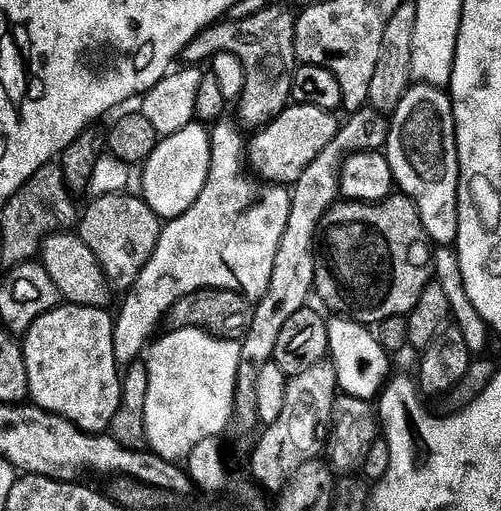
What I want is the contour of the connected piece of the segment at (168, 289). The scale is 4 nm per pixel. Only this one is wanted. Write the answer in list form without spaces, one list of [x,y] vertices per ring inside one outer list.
[[[220,120],[210,130],[210,171],[207,173],[205,187],[181,216],[170,218],[162,226],[153,255],[147,260],[145,270],[146,277],[148,276],[147,289],[132,288],[130,290],[132,293],[124,299],[123,306],[119,309],[119,315],[117,313],[114,318],[116,359],[120,363],[137,360],[142,355],[143,348],[145,353],[156,336],[155,324],[162,317],[164,320],[164,311],[170,310],[176,301],[181,300],[188,293],[196,293],[204,289],[219,289],[238,293],[250,302],[258,303],[269,291],[273,262],[279,250],[281,235],[285,235],[285,228],[289,223],[292,199],[286,186],[262,183],[255,179],[247,181],[245,137],[239,134],[240,126],[234,120],[232,122],[227,120]]]

